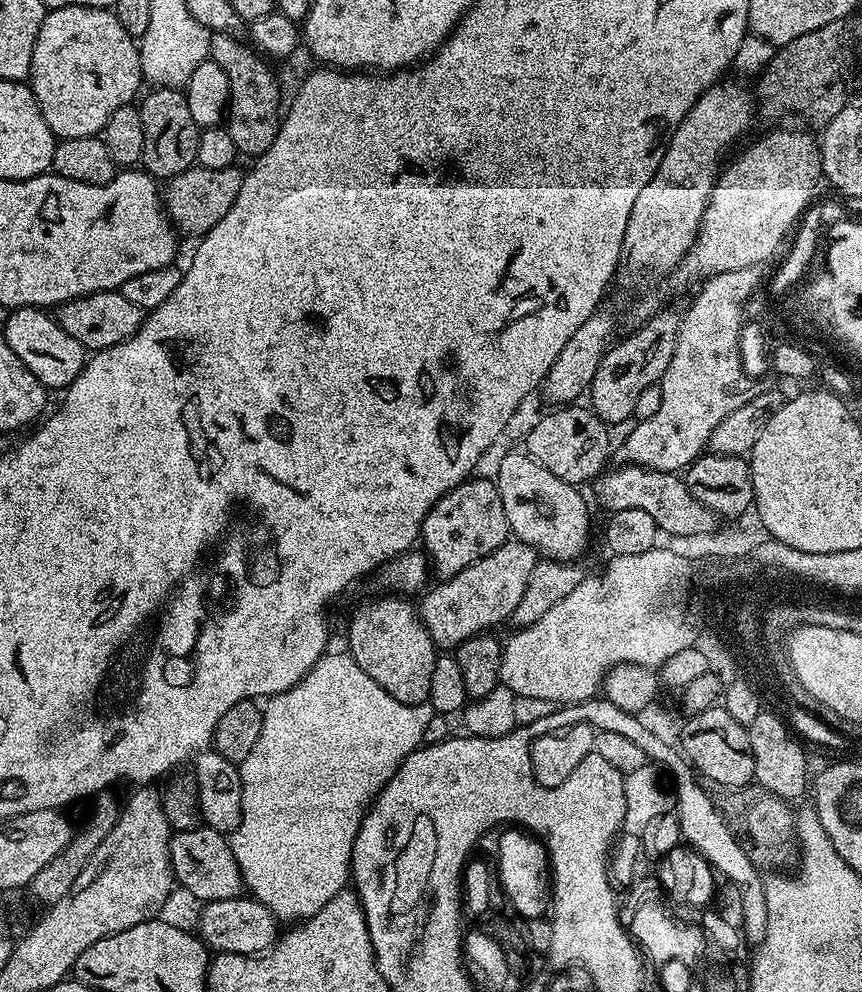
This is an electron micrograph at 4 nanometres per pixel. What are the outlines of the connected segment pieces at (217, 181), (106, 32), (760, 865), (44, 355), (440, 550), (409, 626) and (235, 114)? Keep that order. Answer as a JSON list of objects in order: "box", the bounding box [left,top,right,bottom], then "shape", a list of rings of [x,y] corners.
[{"box":[162,166,244,238],"shape":[[[199,166],[186,169],[182,174],[171,177],[168,185],[162,188],[162,203],[168,214],[168,219],[173,225],[178,226],[181,233],[184,232],[193,238],[205,236],[206,233],[234,206],[234,198],[238,198],[238,190],[242,186],[244,176],[239,172],[239,167],[223,168],[222,170],[206,170]]]},{"box":[30,6,140,138],"shape":[[[66,6],[45,15],[34,42],[30,87],[46,126],[57,138],[100,136],[110,122],[110,114],[137,99],[140,84],[140,49],[118,22],[115,11]]]},{"box":[710,782,797,874],"shape":[[[755,782],[741,788],[712,784],[710,795],[724,824],[732,831],[746,858],[750,858],[756,869],[772,874],[777,870],[791,869],[797,863],[796,818],[793,809],[788,809],[791,808],[789,801],[775,796]]]},{"box":[2,308,86,389],"shape":[[[39,308],[13,309],[8,315],[7,325],[2,329],[2,338],[14,350],[18,358],[25,362],[30,372],[44,384],[45,389],[67,389],[68,385],[76,381],[78,374],[84,369],[86,350],[80,345],[78,338],[70,338],[70,334],[66,334],[62,326],[58,326],[56,317],[51,311]]]},{"box":[420,479,510,578],"shape":[[[465,479],[464,483],[456,485],[448,491],[447,496],[443,496],[438,503],[429,510],[424,519],[423,526],[420,527],[420,540],[423,551],[426,553],[430,568],[433,573],[437,572],[437,577],[447,578],[458,574],[466,566],[486,558],[498,546],[508,543],[510,533],[506,522],[506,510],[502,506],[502,494],[498,494],[495,483],[488,480]]]},{"box":[347,594,438,704],"shape":[[[380,594],[377,600],[368,600],[356,608],[352,621],[348,624],[347,651],[398,702],[407,704],[427,704],[430,694],[430,673],[438,649],[432,643],[426,626],[420,620],[418,608],[411,599],[400,594]]]},{"box":[208,32,282,158],"shape":[[[212,32],[208,41],[208,55],[222,70],[226,70],[226,78],[230,82],[230,98],[228,99],[228,115],[226,127],[230,138],[234,138],[234,146],[241,157],[255,158],[261,156],[274,142],[280,129],[282,104],[280,108],[280,88],[276,85],[276,76],[272,73],[273,65],[251,43],[239,40],[240,36],[230,32]]]}]

